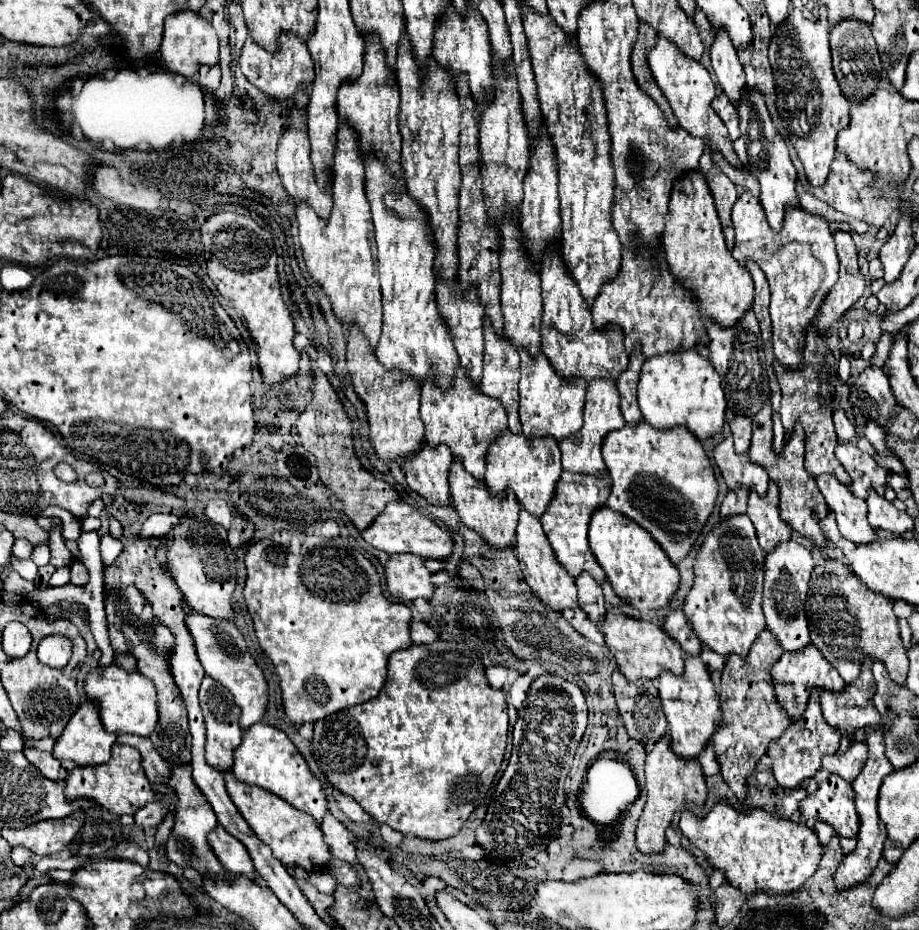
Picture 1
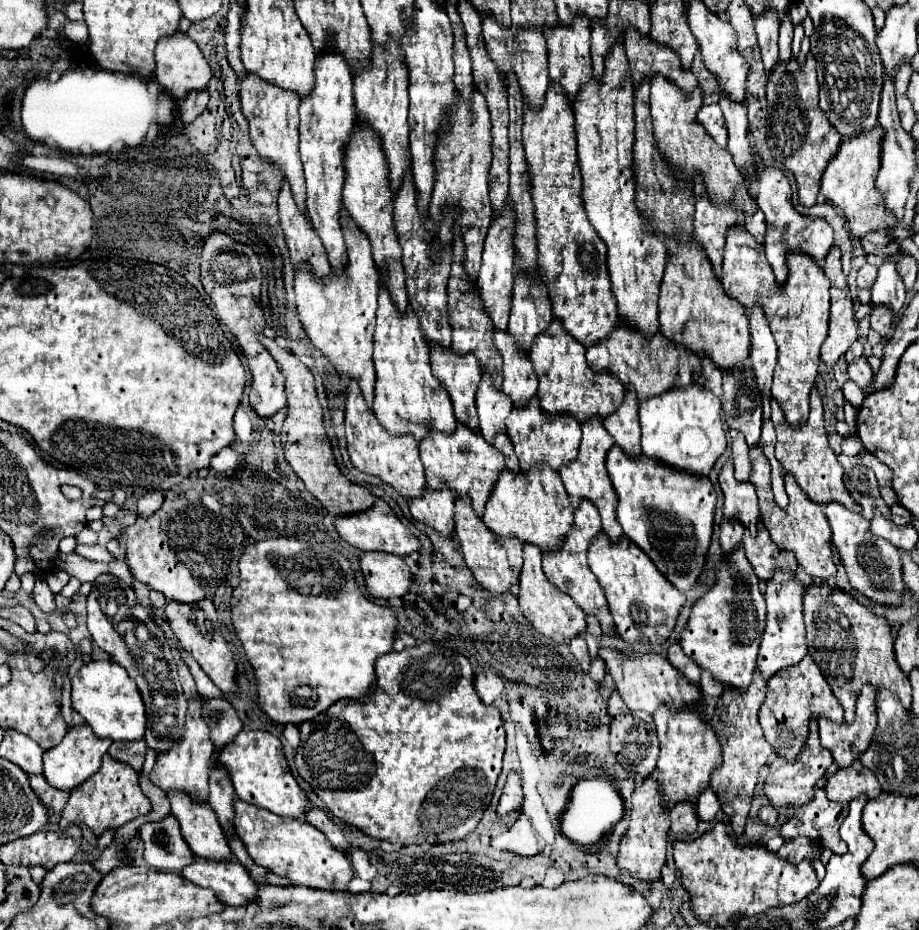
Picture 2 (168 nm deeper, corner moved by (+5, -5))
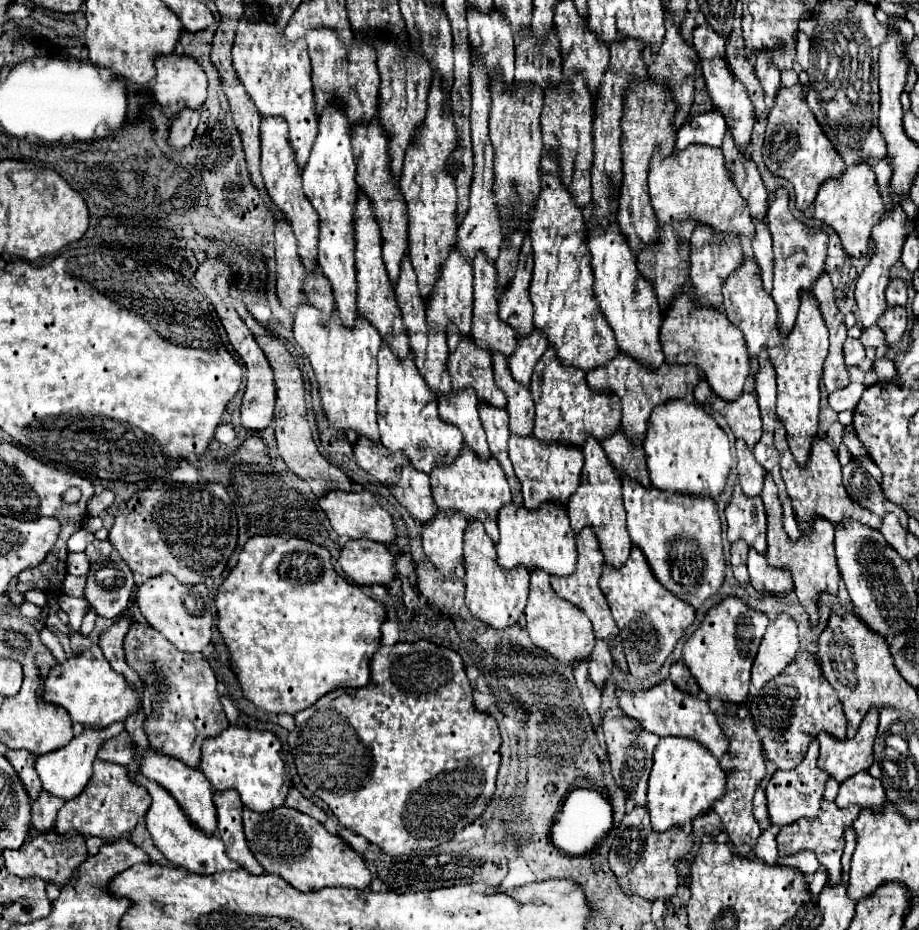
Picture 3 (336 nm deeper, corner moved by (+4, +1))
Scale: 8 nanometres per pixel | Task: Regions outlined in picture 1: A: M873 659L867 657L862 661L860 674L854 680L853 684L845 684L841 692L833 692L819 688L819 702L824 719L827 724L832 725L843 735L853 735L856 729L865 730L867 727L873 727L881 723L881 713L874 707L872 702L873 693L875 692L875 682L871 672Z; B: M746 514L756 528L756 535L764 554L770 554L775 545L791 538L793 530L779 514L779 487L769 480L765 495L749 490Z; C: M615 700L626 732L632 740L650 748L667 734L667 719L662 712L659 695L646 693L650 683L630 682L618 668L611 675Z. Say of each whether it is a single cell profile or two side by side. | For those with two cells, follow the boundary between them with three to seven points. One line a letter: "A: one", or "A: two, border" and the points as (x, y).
A: one
B: one
C: one

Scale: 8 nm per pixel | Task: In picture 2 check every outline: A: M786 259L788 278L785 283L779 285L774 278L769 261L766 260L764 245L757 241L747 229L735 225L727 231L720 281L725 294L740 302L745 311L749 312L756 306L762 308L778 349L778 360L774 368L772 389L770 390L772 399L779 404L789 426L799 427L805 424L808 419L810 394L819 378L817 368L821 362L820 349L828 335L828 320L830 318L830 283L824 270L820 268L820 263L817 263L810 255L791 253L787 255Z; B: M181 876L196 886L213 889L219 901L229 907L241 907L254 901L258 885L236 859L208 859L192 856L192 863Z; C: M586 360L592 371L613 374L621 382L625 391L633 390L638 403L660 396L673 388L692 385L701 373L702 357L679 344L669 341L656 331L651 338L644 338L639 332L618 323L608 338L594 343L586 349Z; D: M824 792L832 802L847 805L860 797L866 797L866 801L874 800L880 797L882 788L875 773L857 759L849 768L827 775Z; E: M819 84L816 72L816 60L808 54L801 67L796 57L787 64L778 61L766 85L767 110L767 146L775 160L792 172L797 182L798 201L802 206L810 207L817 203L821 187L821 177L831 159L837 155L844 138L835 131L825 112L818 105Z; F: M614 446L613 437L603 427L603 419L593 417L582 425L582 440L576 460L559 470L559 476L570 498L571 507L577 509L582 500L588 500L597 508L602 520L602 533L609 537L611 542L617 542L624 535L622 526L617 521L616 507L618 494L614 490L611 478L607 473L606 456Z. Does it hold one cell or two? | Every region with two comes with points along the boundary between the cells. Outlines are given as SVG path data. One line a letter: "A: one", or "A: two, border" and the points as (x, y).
A: one
B: one
C: one
D: one
E: one
F: one

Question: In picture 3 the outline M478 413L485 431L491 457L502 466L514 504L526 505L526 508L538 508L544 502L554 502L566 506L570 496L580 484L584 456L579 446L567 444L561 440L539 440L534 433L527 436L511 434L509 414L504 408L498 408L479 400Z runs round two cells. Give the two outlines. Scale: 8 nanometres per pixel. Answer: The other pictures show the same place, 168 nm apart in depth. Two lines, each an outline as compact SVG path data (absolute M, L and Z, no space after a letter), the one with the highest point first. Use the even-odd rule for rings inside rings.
M479 400L478 413L485 431L490 455L498 460L504 473L506 473L508 485L511 488L511 502L522 506L523 494L520 480L518 480L518 476L514 472L508 453L508 440L511 435L508 411L506 407L498 408L497 406L492 406L492 404L487 404L484 400Z
M534 433L527 436L511 434L508 440L508 453L514 472L520 480L523 505L538 508L544 502L554 502L566 506L570 496L580 484L584 456L579 446L561 440L539 440Z

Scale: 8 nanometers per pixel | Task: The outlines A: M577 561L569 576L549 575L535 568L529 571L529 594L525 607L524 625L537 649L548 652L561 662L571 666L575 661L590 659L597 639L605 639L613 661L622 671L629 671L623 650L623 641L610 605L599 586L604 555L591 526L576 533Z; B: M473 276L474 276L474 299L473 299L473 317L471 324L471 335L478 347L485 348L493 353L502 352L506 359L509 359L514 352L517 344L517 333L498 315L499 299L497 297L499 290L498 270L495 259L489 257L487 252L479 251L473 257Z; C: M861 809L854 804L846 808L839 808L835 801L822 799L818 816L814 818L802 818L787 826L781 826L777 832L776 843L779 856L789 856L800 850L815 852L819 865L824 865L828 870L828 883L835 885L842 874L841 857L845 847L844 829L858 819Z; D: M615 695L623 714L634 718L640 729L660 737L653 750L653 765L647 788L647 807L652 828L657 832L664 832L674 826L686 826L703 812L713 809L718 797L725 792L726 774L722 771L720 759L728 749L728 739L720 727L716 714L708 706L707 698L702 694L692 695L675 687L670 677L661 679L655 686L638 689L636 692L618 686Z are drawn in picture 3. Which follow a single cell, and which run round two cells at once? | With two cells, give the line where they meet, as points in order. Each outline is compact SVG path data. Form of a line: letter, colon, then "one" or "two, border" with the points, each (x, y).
A: two, border (550, 575), (549, 584), (551, 587), (562, 598), (574, 603), (585, 614), (597, 638)
B: one
C: one
D: two, border (660, 737), (663, 735), (682, 735), (693, 738), (719, 759)

